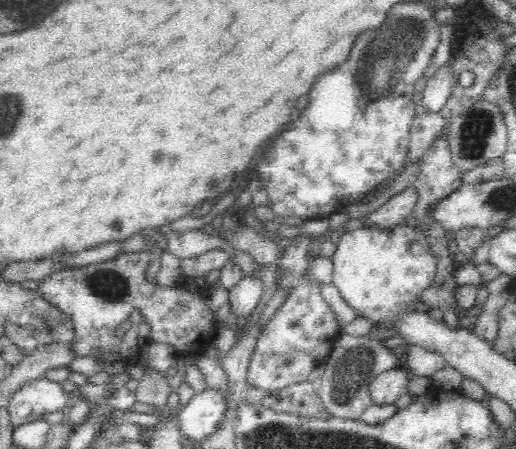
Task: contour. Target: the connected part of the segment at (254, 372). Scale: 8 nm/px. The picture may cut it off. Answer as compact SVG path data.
M310 233L296 235L279 261L282 279L278 281L278 289L291 289L291 292L282 303L280 311L268 321L266 329L262 331L262 337L248 365L247 385L265 389L270 392L269 395L276 395L284 387L307 381L310 372L324 363L339 343L343 330L338 315L320 295L321 286L304 278L304 271L310 265L307 254L312 236Z

